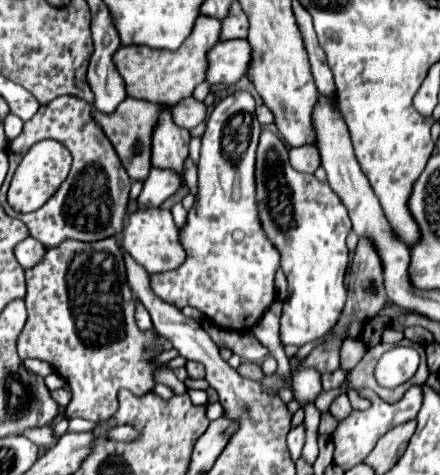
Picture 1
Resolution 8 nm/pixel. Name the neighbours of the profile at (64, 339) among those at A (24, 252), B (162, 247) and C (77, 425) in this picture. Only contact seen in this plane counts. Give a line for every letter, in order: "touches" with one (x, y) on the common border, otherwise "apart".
A: touches (38, 261)
B: touches (119, 245)
C: touches (83, 419)

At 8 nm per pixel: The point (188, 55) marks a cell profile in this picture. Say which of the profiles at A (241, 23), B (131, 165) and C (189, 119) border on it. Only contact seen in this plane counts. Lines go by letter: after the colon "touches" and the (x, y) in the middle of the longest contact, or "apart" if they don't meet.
A: touches (221, 30)
B: touches (144, 99)
C: touches (181, 99)

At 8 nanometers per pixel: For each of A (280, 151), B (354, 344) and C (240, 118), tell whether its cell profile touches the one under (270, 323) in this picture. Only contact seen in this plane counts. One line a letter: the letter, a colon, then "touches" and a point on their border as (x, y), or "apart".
A: touches (280, 325)
B: apart
C: touches (262, 315)

